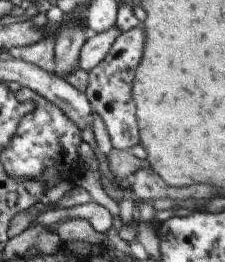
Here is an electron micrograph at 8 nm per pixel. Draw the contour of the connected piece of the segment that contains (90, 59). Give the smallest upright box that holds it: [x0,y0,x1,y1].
[79,25,122,73]

